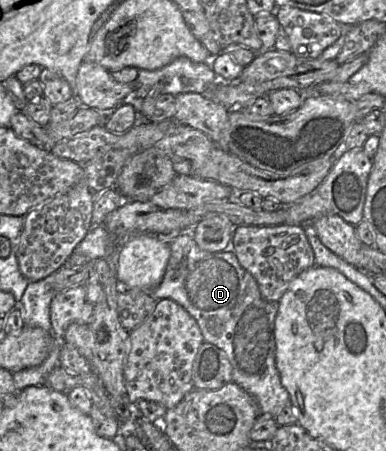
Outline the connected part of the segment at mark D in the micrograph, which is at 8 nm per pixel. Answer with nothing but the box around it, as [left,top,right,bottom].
[150,231,290,417]

